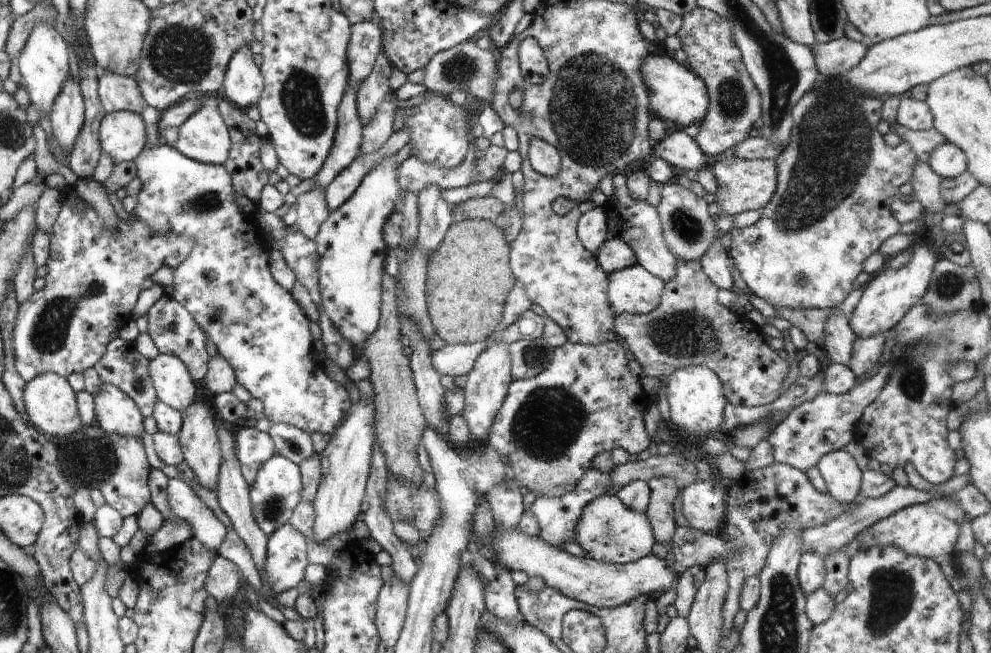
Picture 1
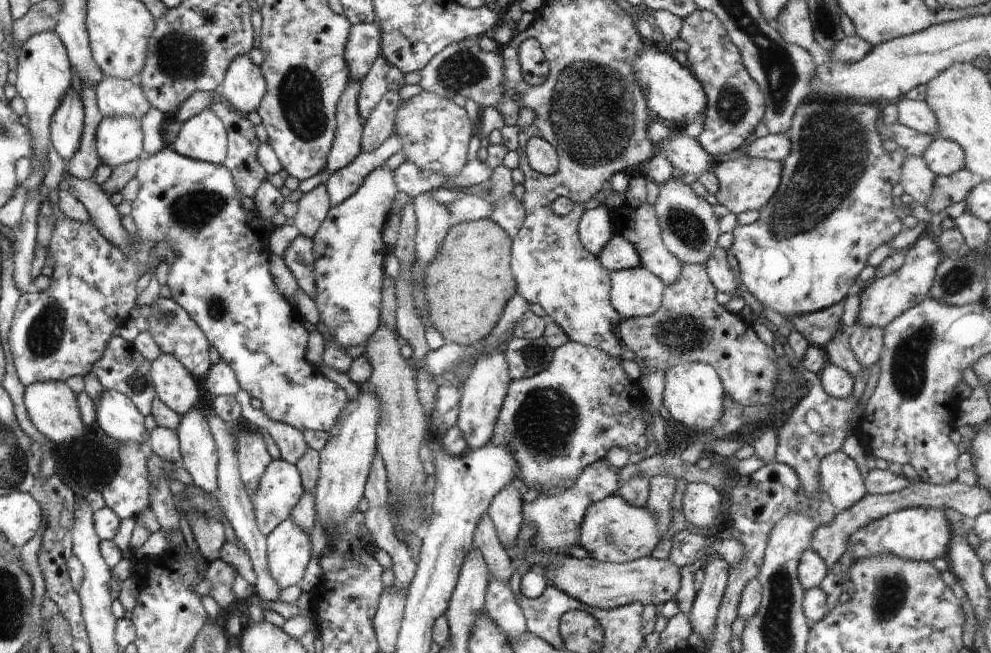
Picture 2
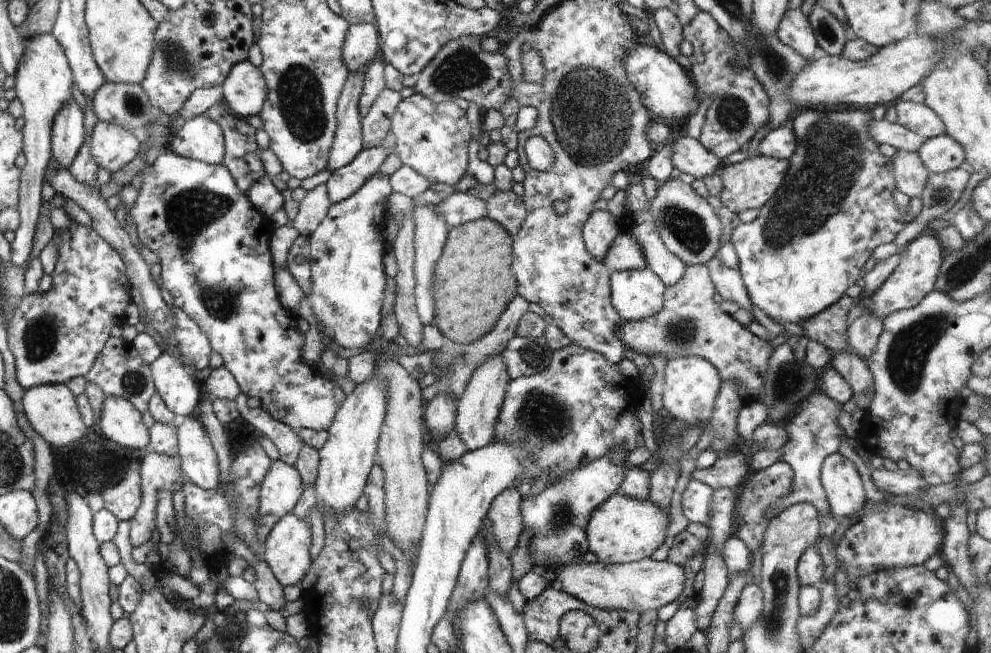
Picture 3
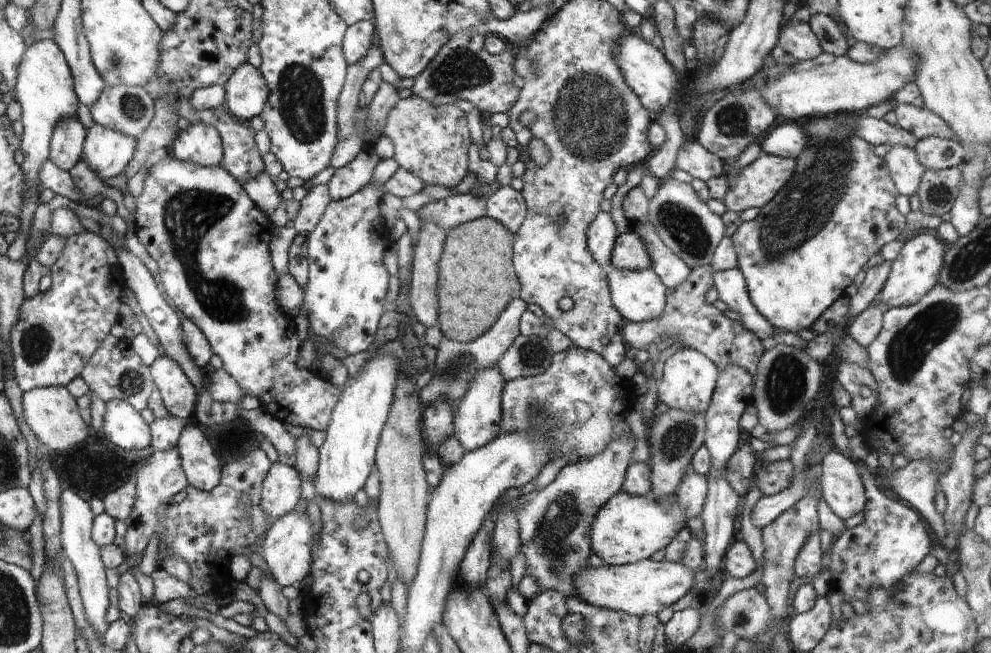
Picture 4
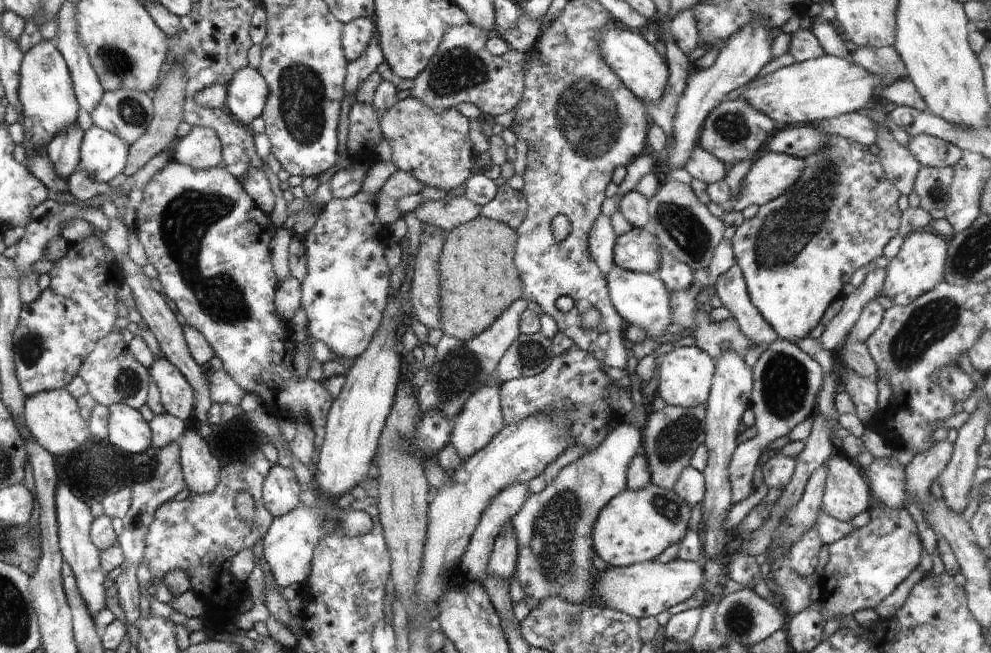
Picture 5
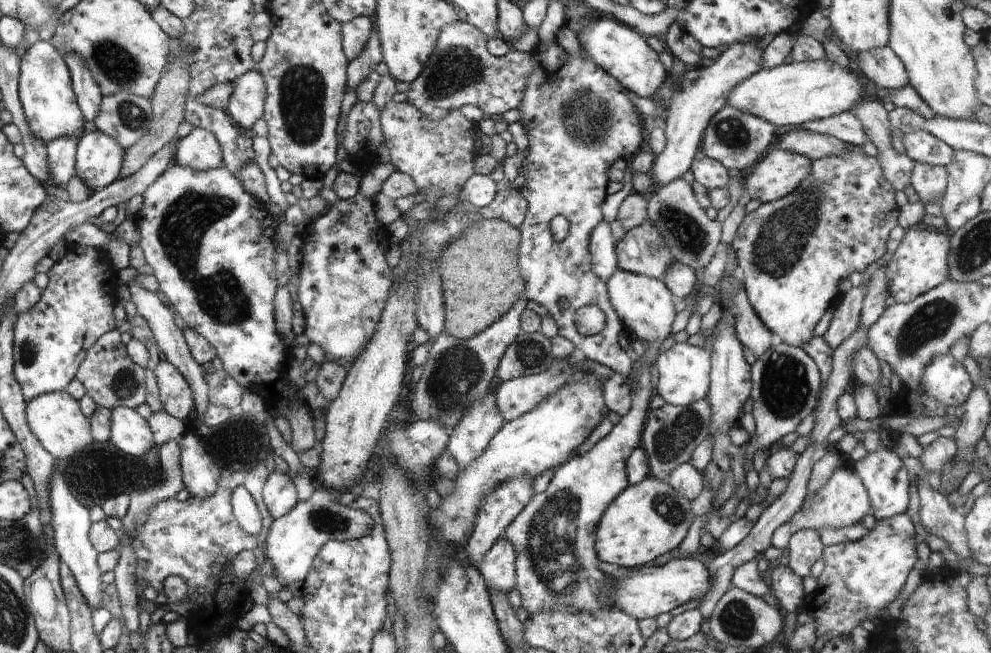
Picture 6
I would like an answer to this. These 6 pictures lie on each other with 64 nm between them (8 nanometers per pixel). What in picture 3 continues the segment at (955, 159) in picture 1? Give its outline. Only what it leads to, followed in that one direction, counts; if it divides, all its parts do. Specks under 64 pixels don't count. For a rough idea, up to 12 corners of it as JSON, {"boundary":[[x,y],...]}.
{"boundary":[[947,135],[926,139],[917,154],[929,173],[965,166]]}

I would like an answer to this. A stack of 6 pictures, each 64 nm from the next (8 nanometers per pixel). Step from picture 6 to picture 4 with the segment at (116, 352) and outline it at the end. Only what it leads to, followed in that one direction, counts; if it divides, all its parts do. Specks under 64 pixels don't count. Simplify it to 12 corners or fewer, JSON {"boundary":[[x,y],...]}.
{"boundary":[[110,334],[79,377],[137,412],[155,388],[131,342]]}

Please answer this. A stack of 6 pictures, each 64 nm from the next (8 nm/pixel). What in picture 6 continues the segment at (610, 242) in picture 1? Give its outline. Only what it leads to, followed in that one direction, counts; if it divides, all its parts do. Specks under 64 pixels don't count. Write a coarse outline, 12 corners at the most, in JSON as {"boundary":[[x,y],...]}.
{"boundary":[[648,218],[615,244],[619,269],[658,280],[676,262]]}

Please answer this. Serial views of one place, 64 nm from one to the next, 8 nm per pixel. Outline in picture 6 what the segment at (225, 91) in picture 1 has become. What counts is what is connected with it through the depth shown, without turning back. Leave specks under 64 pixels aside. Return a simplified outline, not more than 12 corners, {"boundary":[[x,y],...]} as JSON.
{"boundary":[[251,69],[233,84],[225,111],[250,134],[264,114],[263,77]]}

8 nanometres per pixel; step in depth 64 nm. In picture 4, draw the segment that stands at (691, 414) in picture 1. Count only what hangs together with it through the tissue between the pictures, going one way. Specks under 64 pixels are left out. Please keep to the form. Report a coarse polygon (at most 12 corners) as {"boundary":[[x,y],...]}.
{"boundary":[[692,348],[664,364],[658,400],[706,413],[716,364]]}

